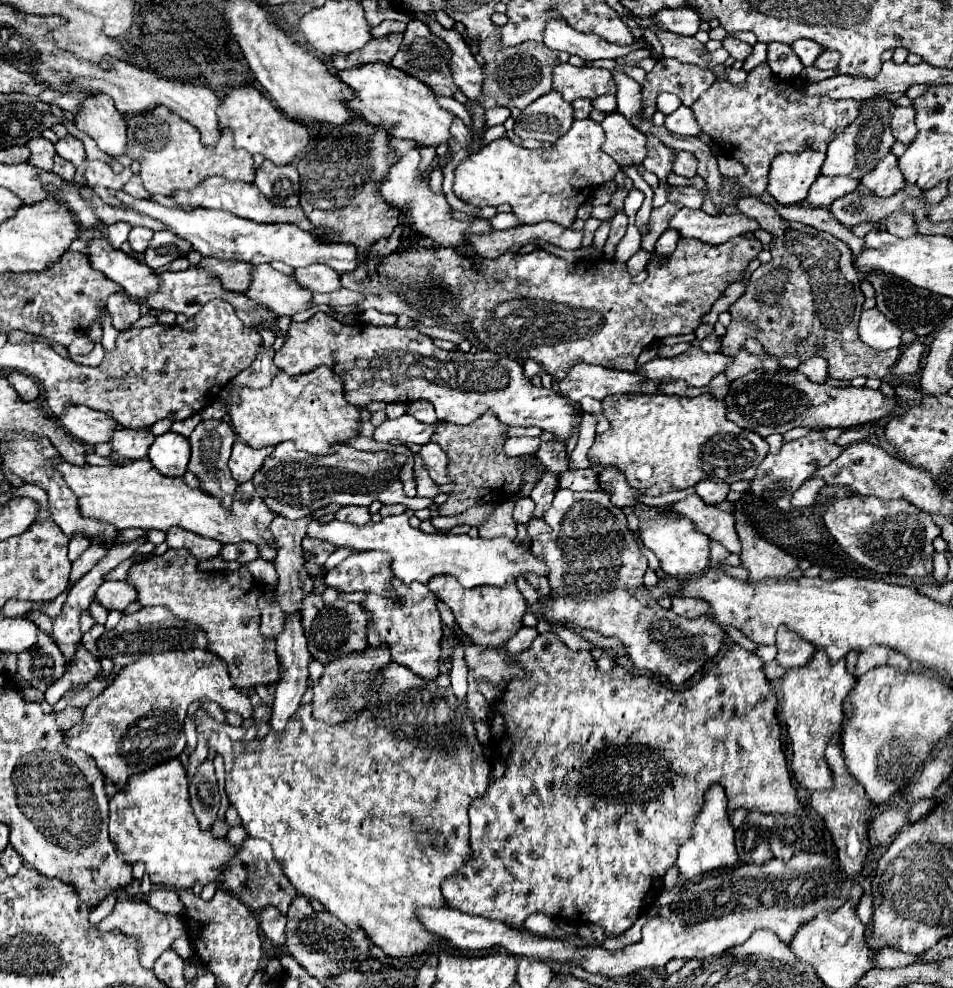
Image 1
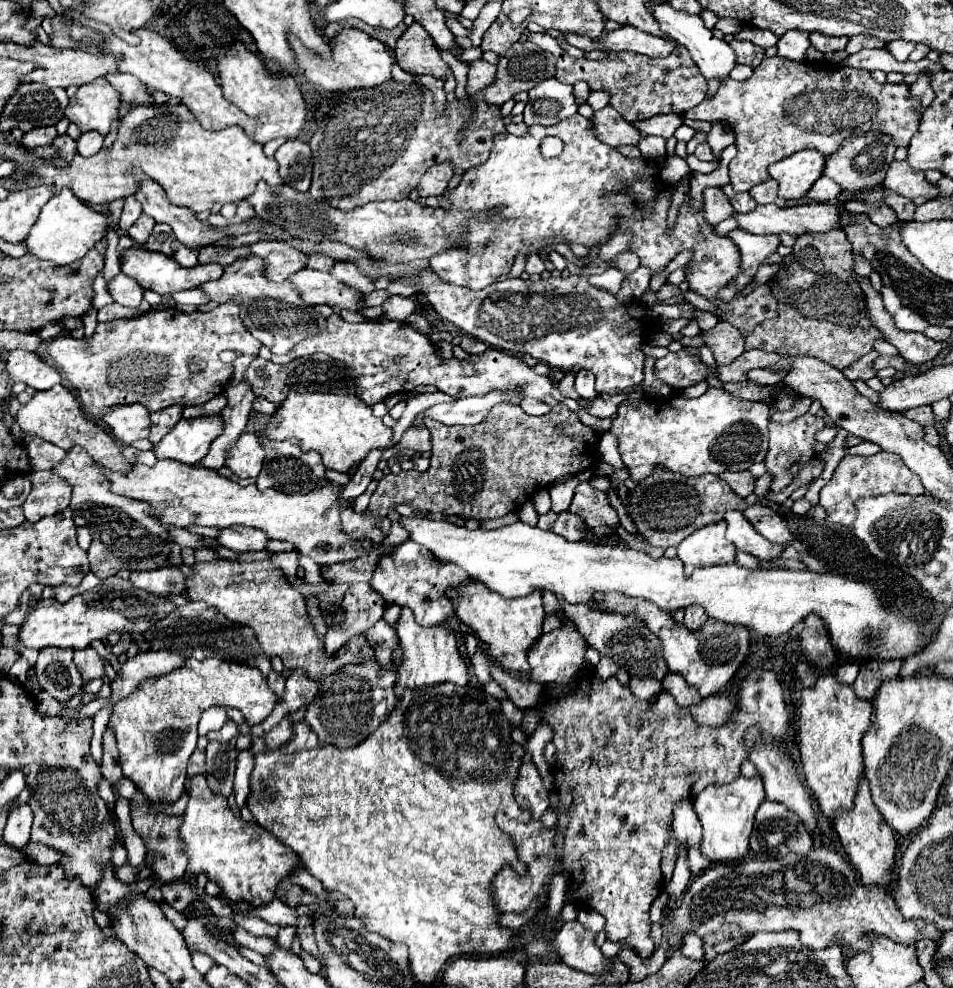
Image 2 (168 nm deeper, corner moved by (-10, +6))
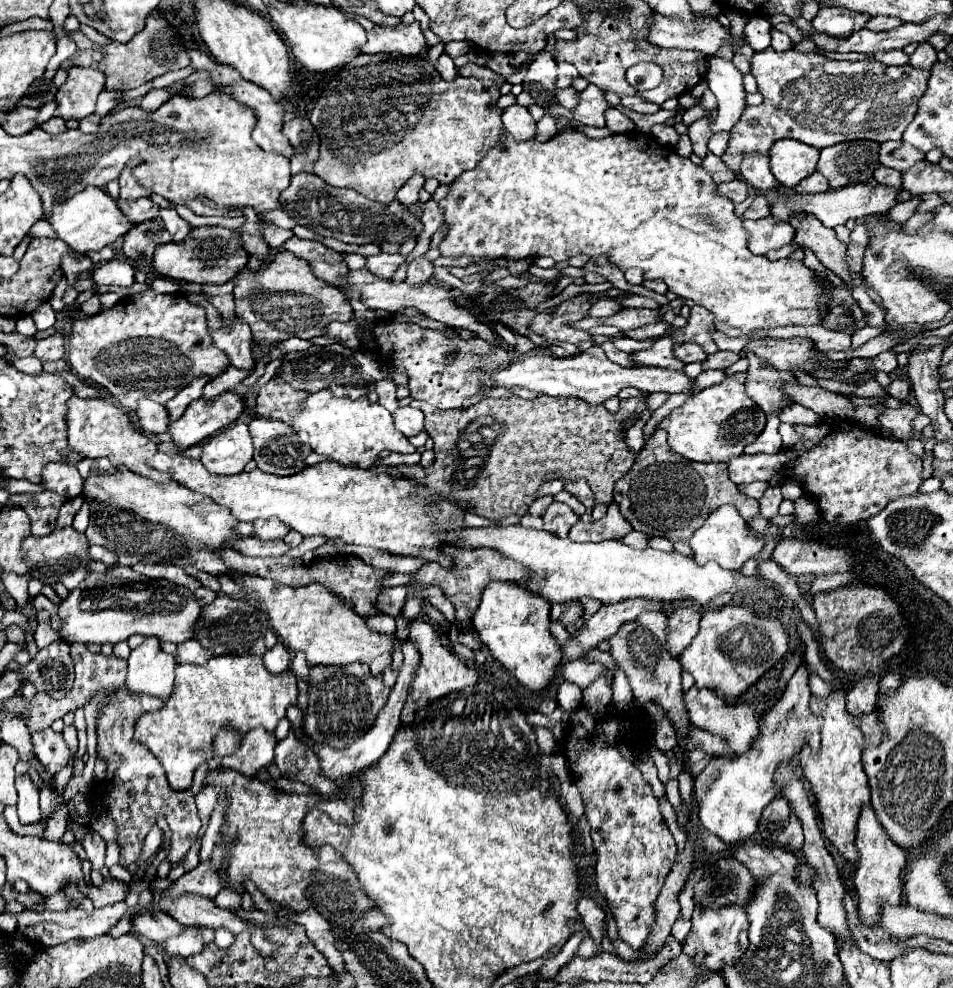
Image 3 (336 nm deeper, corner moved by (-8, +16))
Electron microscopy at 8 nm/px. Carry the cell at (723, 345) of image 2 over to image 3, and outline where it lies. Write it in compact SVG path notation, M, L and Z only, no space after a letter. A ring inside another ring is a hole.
M701 306L691 308L691 316L683 328L667 328L663 336L673 338L675 344L685 344L685 342L695 342L699 344L707 354L717 352L717 344L711 338L713 330L713 314L707 312Z

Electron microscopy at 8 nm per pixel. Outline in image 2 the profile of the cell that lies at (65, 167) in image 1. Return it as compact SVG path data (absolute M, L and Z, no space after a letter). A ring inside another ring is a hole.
M69 134L57 136L53 146L57 148L59 158L61 158L61 160L65 160L65 162L71 162L71 160L73 160L73 156L77 154L77 150L75 150L75 140L73 140Z

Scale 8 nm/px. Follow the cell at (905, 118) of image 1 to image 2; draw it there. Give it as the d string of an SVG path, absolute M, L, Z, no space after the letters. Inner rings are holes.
M919 74L917 82L909 86L909 92L911 92L911 98L915 98L919 102L919 108L915 110L917 114L923 114L923 110L933 102L933 90L929 86L929 74Z

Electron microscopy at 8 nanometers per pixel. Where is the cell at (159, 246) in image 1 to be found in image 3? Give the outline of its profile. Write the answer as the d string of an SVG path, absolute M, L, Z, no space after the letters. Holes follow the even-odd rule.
M161 218L141 222L133 226L123 242L123 252L129 260L153 260L153 252L159 244L171 242L171 234L165 230L165 224L161 224Z

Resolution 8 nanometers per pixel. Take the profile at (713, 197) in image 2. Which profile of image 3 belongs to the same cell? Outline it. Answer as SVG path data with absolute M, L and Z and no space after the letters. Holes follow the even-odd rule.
M735 178L735 180L731 180L731 182L723 182L723 184L719 184L717 190L719 190L721 194L729 196L735 204L741 204L741 202L747 198L747 194L749 194L749 186L747 186L747 182L745 182L745 180L739 180L739 178Z

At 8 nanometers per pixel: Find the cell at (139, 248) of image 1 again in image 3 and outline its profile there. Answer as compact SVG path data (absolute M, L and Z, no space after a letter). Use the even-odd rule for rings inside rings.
M143 196L143 198L139 198L139 200L117 198L117 204L119 204L119 208L121 208L135 224L145 222L145 220L153 220L153 218L157 216L157 212L159 212L159 206L157 206L151 198L147 198L147 196Z

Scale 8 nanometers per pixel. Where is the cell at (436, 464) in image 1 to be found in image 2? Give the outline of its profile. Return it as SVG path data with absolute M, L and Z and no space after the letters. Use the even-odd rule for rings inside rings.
M411 426L407 434L403 436L403 440L399 442L399 446L415 450L415 452L431 452L431 432L425 426L421 428Z

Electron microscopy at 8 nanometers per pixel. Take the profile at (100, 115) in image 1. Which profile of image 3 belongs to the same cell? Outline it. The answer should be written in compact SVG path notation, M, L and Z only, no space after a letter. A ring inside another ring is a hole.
M69 68L67 82L55 94L55 116L83 120L95 112L95 102L105 86L105 76L93 68Z

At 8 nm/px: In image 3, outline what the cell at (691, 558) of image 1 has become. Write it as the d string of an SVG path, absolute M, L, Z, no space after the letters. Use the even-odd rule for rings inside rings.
M721 506L717 508L707 520L705 524L691 536L689 540L691 548L695 550L693 560L701 566L705 566L707 562L717 562L721 568L727 570L737 570L743 562L747 562L749 558L755 558L761 548L763 548L763 540L757 538L745 524L745 520L739 516L739 512L733 506Z

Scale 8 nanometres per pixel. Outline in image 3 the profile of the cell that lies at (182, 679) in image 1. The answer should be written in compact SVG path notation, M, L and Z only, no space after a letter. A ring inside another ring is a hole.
M227 654L211 658L205 666L179 664L171 698L161 710L139 718L135 740L155 754L173 790L189 790L195 770L213 758L213 742L221 730L247 734L263 726L267 732L275 732L279 718L285 718L287 708L297 704L297 696L295 674L271 674L261 658Z

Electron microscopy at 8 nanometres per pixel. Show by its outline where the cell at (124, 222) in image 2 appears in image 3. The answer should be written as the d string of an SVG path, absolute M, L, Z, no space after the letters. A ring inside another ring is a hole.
M133 156L129 160L129 164L125 166L125 170L121 172L119 176L119 182L121 182L121 196L125 198L141 198L141 196L151 196L151 190L141 186L139 180L133 176L133 168L137 168L141 164L141 156Z

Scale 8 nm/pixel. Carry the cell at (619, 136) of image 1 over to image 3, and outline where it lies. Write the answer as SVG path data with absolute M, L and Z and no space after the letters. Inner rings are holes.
M589 84L583 92L579 92L579 104L571 110L573 120L585 126L597 126L603 128L603 112L607 110L607 100L603 96L603 90L595 84Z

